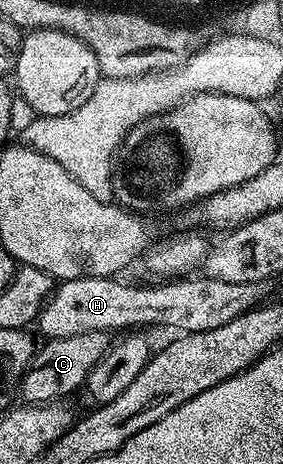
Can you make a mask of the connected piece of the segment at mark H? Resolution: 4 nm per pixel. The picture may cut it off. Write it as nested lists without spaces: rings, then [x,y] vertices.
[[[205,274],[198,275],[154,282],[151,288],[137,288],[134,284],[125,284],[122,278],[108,276],[63,280],[43,306],[36,328],[43,332],[46,340],[72,338],[72,334],[89,332],[118,334],[123,330],[141,329],[138,328],[141,324],[163,324],[166,328],[175,328],[175,333],[185,334],[216,330],[216,326],[228,326],[232,318],[240,318],[240,314],[251,312],[263,303],[263,282],[229,284]]]

